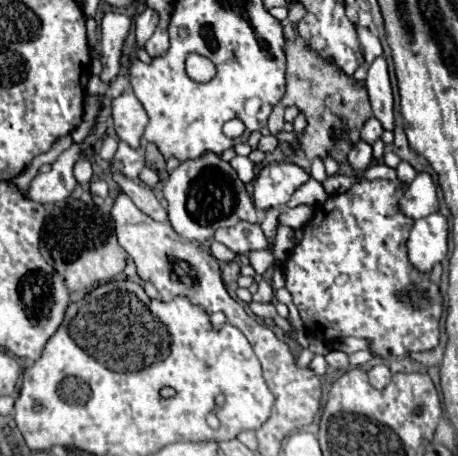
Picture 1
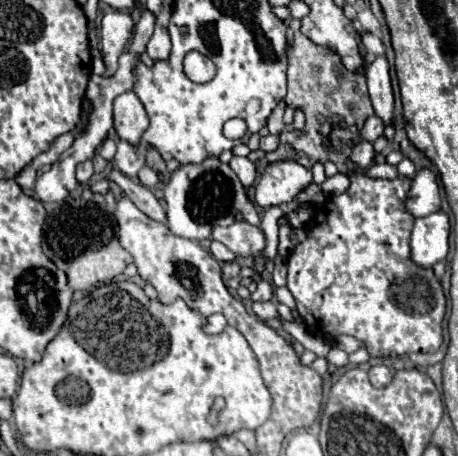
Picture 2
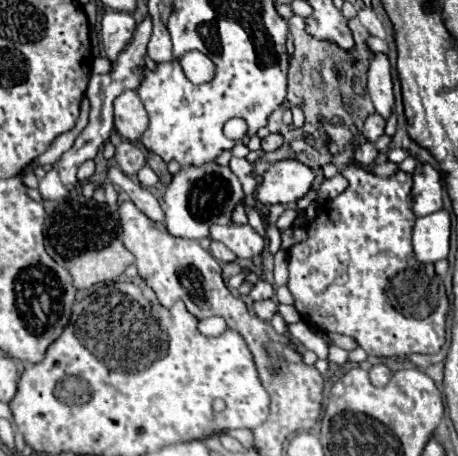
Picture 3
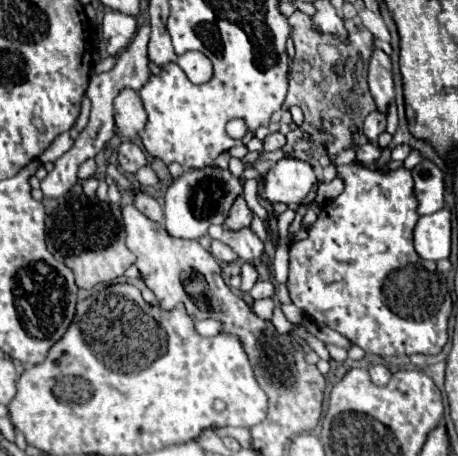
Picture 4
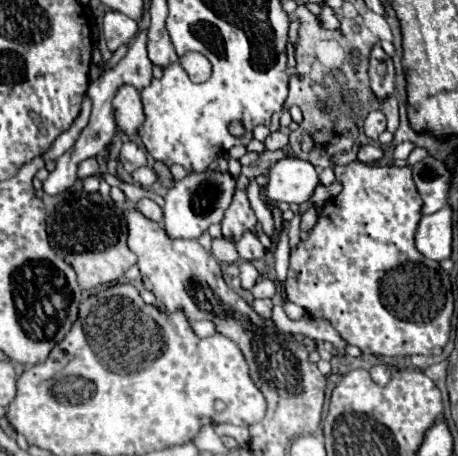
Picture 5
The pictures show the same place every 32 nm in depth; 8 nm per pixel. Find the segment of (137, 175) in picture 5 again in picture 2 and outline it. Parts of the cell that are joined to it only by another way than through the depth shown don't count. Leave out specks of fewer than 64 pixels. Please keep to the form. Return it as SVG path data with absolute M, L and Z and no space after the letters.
M144 166L144 168L140 170L140 174L138 174L138 180L140 180L144 186L152 188L152 186L156 186L156 184L158 184L158 174L156 174L152 168Z

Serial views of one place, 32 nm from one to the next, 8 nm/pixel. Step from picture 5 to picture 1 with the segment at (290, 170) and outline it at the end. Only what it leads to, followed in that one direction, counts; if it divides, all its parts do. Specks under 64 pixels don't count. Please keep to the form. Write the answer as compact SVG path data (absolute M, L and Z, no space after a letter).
M288 162L266 164L252 180L254 206L258 210L280 208L290 200L296 188L304 184L304 180L308 180L308 172L296 168L296 164L288 164Z

